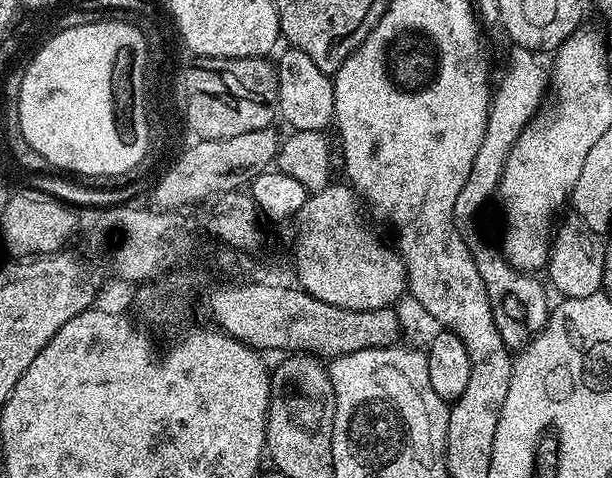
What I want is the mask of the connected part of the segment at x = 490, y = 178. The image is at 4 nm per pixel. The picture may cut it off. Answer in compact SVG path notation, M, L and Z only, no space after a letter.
M514 46L512 50L509 64L501 75L501 84L498 87L496 84L491 95L487 129L483 133L483 142L479 144L479 153L475 153L475 165L471 165L471 173L467 173L463 189L459 189L459 197L455 197L453 220L469 246L471 257L479 269L479 277L483 277L495 325L509 350L517 353L525 348L529 340L539 334L549 321L551 302L549 303L548 297L545 296L547 287L542 280L542 284L537 280L536 274L512 267L504 250L498 244L496 247L489 240L488 233L477 224L477 214L484 209L489 198L494 198L507 153L512 149L513 142L520 137L521 130L533 120L547 95L547 75L546 72L545 75L541 72L541 67L537 64L538 56L519 46Z

